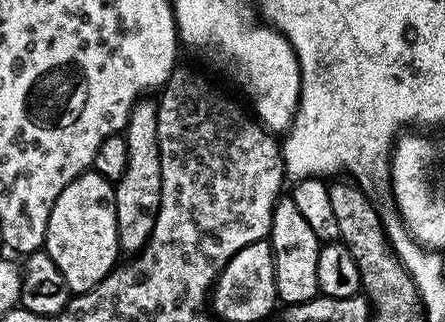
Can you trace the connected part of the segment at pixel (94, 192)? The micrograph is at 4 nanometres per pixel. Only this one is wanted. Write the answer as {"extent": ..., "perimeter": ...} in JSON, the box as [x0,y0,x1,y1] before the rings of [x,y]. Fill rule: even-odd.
{"extent":[44,170,119,293],"perimeter":[[[93,170],[81,172],[60,190],[60,198],[48,214],[48,230],[44,250],[56,262],[56,270],[64,274],[71,293],[91,292],[119,263],[118,227],[116,226],[116,194],[114,184]]]}

